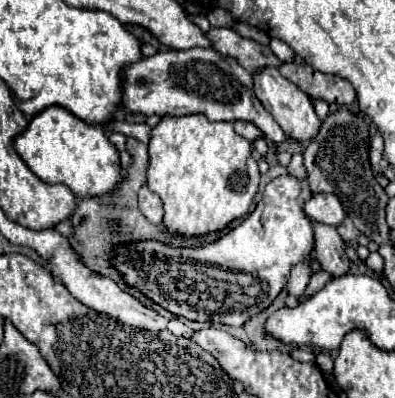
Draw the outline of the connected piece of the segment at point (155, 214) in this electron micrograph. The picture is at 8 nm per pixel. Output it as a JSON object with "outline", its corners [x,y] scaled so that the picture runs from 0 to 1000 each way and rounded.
{"outline":[[[362,467],[352,477],[352,523],[362,533],[362,543],[382,558],[382,563],[413,563],[413,508],[408,497],[397,497],[397,487],[387,487],[372,467]]]}

